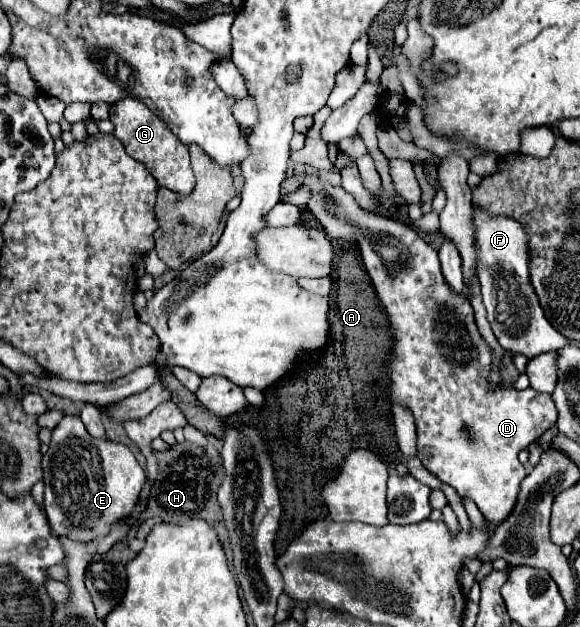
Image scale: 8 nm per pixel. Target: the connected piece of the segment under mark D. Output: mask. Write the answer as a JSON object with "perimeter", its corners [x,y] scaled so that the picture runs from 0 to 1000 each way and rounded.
{"perimeter":[[[526,276],[519,298],[536,298],[540,311],[526,333],[557,359],[557,368],[574,384],[602,384],[616,394],[622,416],[640,442],[640,451],[667,493],[678,522],[678,569],[674,569],[674,636],[709,652],[716,665],[719,691],[719,722],[729,742],[750,754],[764,770],[774,770],[795,793],[809,793],[829,812],[847,837],[867,834],[891,802],[895,774],[902,767],[905,745],[895,738],[891,722],[909,716],[922,700],[929,700],[947,681],[957,678],[960,656],[947,627],[929,627],[916,617],[888,624],[878,617],[891,604],[888,585],[881,579],[881,563],[867,573],[867,608],[857,624],[840,624],[840,604],[847,592],[847,557],[829,537],[819,509],[812,502],[812,486],[798,470],[778,470],[764,451],[764,435],[757,426],[753,400],[733,388],[705,362],[626,337],[612,314],[598,308],[588,295],[564,295],[543,276]]]}

